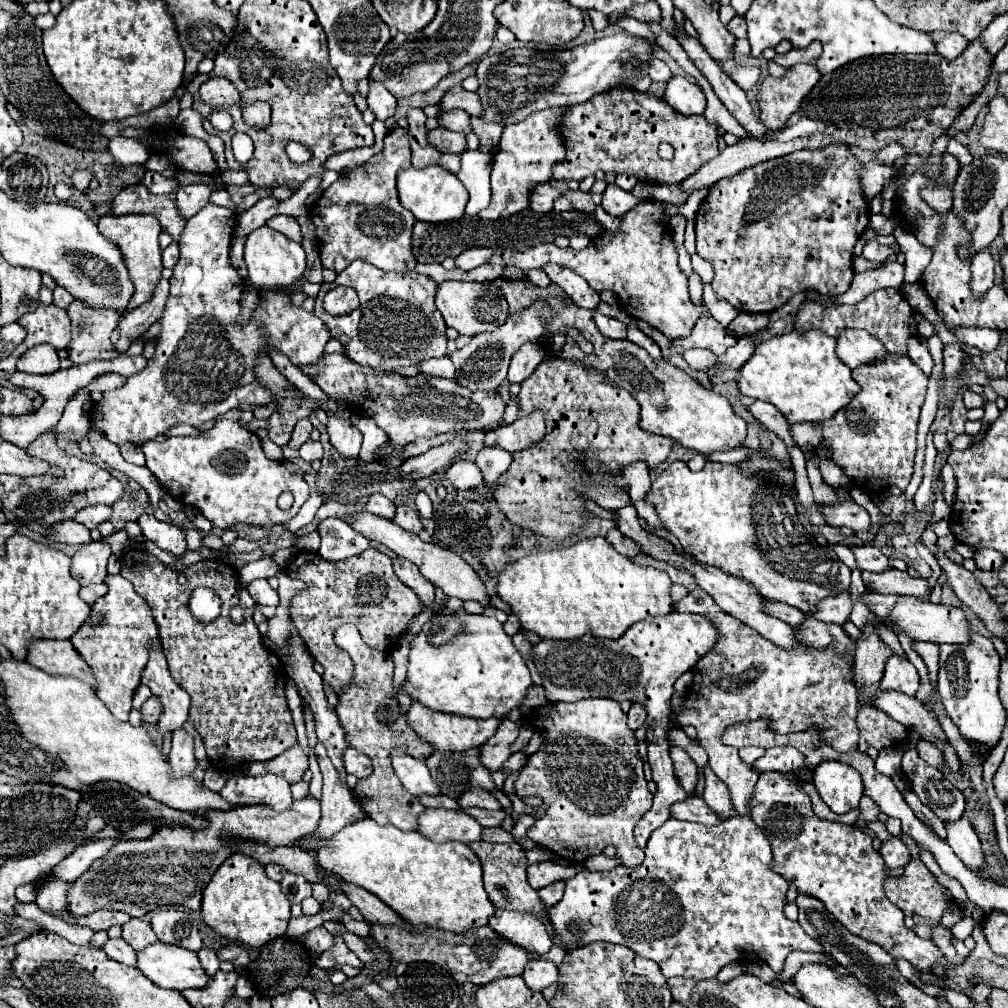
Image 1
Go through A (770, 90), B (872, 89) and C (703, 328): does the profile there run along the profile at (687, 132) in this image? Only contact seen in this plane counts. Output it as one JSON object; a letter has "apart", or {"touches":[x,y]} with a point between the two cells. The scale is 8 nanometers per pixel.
{"A":"apart","B":{"touches":[700,167]},"C":"apart"}

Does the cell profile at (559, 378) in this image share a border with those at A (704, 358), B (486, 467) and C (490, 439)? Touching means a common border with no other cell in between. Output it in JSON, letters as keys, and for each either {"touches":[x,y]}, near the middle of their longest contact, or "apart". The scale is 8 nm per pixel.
{"A":"apart","B":{"touches":[506,470]},"C":{"touches":[543,433]}}

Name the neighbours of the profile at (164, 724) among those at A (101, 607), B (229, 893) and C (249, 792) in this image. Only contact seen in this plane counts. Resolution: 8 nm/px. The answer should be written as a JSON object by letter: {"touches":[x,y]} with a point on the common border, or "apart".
{"A":{"touches":[147,659]},"B":"apart","C":"apart"}

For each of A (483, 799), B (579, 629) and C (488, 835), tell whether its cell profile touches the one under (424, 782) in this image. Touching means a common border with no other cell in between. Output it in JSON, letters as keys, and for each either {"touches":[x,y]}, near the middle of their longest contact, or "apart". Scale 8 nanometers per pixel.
{"A":"apart","B":"apart","C":"apart"}

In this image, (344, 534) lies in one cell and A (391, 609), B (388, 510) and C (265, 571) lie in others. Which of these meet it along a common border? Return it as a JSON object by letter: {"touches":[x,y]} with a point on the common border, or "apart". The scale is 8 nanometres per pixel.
{"A":{"touches":[340,559]},"B":"apart","C":"apart"}

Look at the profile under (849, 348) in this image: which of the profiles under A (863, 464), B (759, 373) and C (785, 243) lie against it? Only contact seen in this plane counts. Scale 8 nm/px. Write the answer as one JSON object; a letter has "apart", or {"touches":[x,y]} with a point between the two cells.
{"A":{"touches":[870,362]},"B":{"touches":[837,355]},"C":"apart"}

